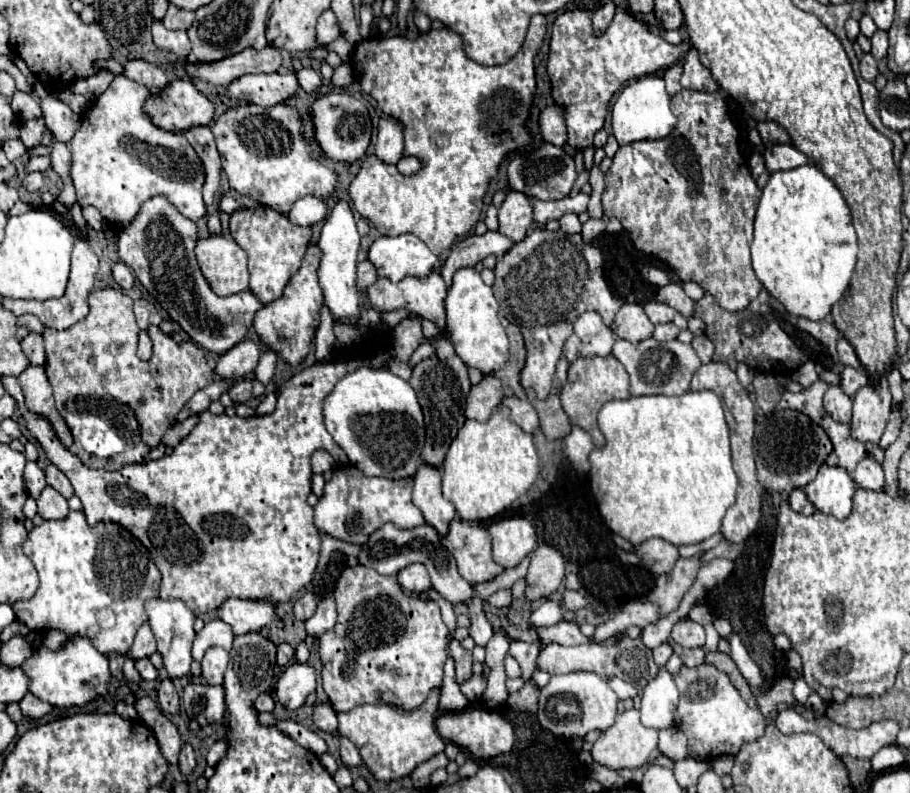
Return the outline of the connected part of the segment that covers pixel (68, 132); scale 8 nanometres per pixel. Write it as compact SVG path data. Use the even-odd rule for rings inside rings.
M45 96L41 102L41 110L47 128L51 128L55 136L73 136L79 128L79 116L57 98Z

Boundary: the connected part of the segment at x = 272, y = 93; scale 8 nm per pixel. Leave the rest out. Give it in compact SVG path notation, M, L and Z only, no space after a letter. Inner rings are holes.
M245 74L233 80L227 90L233 98L257 106L275 106L295 94L299 82L295 74Z

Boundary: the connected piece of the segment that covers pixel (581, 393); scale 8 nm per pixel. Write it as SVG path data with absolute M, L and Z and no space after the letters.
M587 356L587 358L577 358L575 362L571 362L567 382L561 390L561 402L571 424L589 432L595 446L605 444L605 438L597 426L597 412L601 410L605 402L617 400L617 398L629 398L629 374L625 372L623 364L615 356L605 356L605 358Z

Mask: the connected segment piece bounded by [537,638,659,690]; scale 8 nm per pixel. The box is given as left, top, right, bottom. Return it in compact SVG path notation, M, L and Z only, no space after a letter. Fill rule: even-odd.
M623 638L615 646L603 646L597 642L577 644L577 646L561 646L561 644L545 644L537 656L537 670L555 674L569 674L569 672L595 672L599 676L619 676L627 682L633 682L639 690L659 672L653 662L651 650L639 638Z

